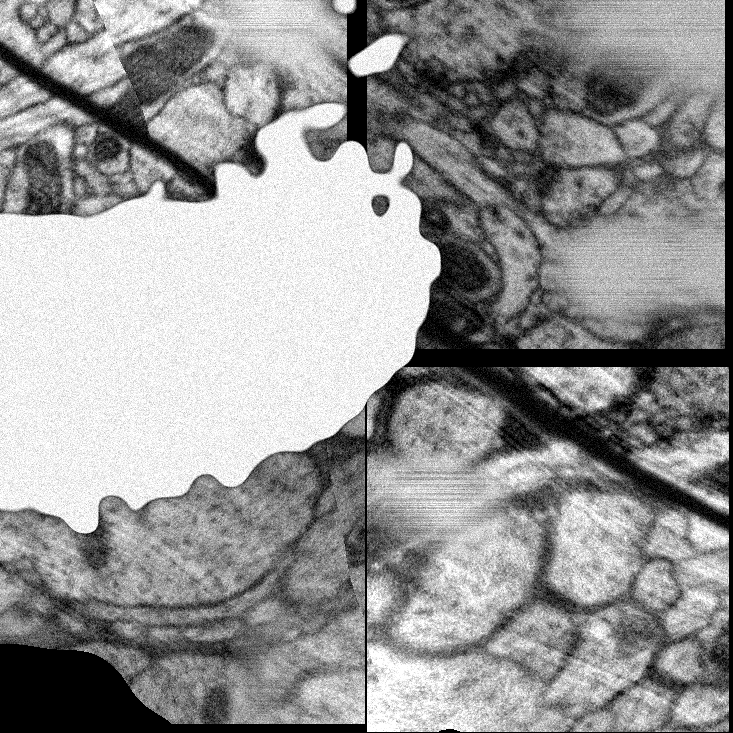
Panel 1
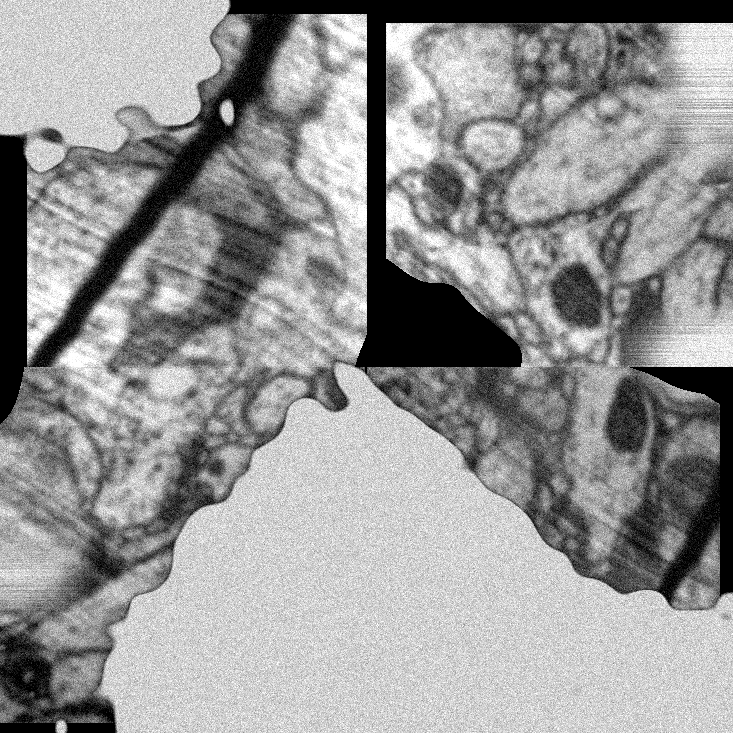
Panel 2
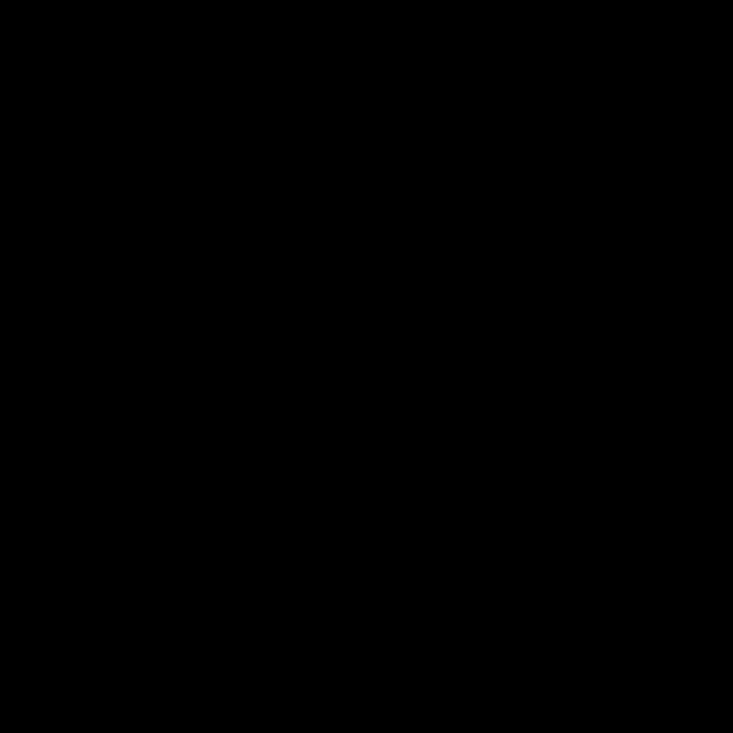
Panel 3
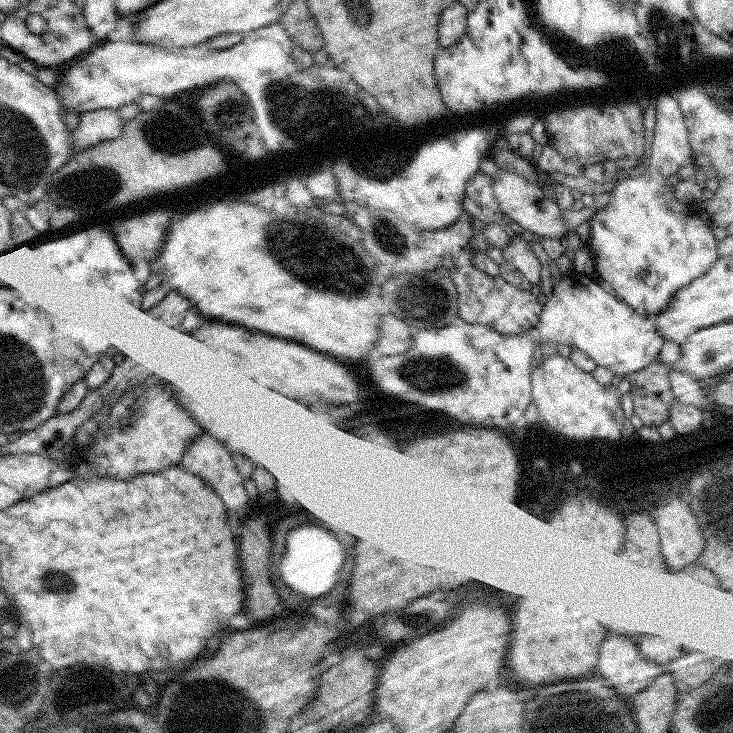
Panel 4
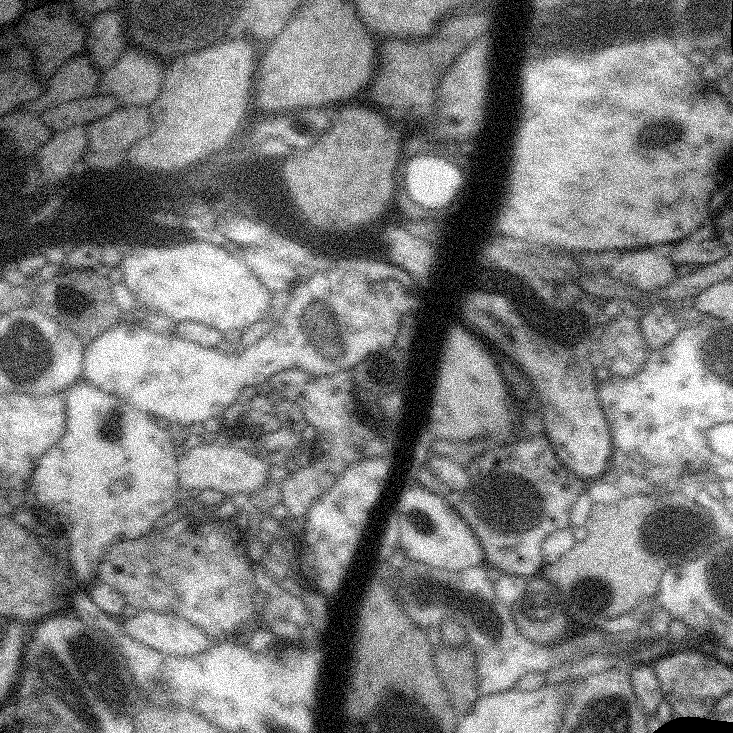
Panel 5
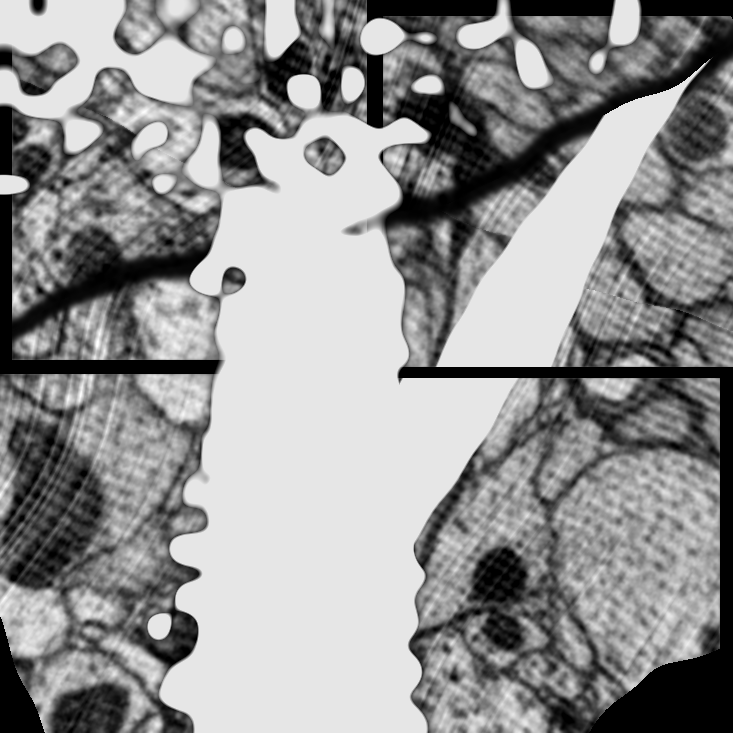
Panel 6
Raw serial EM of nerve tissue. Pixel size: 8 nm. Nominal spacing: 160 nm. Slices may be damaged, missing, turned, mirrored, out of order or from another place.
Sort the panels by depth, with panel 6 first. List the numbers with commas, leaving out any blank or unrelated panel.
6, 5, 4, 2, 1

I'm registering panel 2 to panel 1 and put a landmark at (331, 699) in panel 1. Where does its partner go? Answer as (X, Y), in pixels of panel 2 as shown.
(318, 144)

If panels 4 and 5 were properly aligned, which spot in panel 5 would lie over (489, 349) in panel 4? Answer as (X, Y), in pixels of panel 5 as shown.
(335, 338)

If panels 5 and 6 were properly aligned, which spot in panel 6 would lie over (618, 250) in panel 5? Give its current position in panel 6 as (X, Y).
(589, 644)

